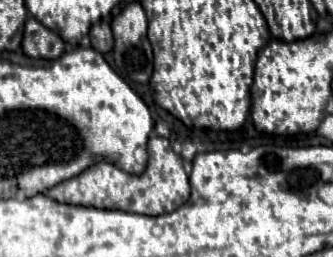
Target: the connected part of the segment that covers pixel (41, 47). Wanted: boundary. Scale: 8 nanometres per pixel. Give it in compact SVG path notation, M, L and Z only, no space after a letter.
M30 17L26 21L22 49L24 49L24 53L28 57L56 59L56 57L60 57L64 53L64 47L66 47L66 43L62 41L62 37L56 31L44 27L34 17Z

